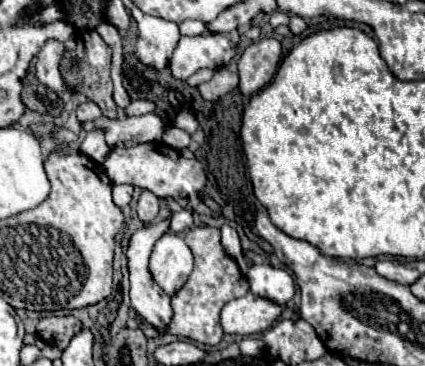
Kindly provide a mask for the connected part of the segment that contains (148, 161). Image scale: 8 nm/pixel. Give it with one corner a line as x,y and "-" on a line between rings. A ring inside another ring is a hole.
154,142
154,144
138,144
132,148
116,146
106,162
102,164
104,172
114,184
130,184
130,186
140,186
150,192
154,192
160,198
172,196
172,198
194,199
200,196
206,186
206,174
202,164
196,158
184,158
178,150

